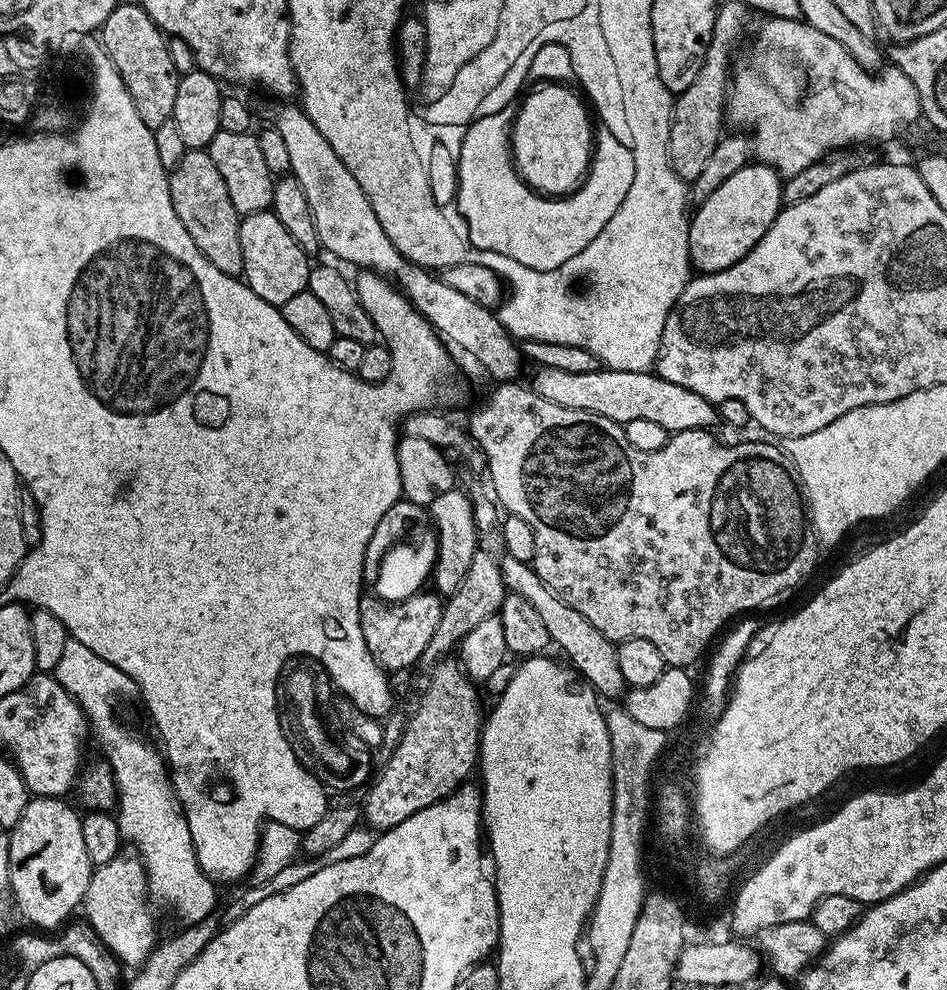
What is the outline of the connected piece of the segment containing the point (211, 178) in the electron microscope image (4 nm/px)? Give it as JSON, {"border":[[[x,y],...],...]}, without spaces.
{"border":[[[202,148],[185,151],[182,162],[168,172],[168,185],[174,214],[178,214],[182,226],[186,226],[186,234],[194,238],[194,246],[198,246],[222,274],[239,277],[244,271],[240,241],[242,217],[234,210],[234,202],[230,202],[230,190],[226,190],[226,182],[218,166],[214,166],[214,158]]]}

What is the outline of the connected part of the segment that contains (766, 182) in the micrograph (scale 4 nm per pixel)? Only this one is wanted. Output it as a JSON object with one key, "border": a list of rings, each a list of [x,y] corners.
{"border":[[[749,162],[738,174],[730,174],[706,202],[702,202],[691,213],[688,222],[688,259],[692,262],[692,267],[697,273],[721,272],[734,262],[738,262],[756,243],[770,230],[774,218],[780,213],[782,201],[780,199],[780,189],[782,187],[782,177],[768,164],[759,162]]]}

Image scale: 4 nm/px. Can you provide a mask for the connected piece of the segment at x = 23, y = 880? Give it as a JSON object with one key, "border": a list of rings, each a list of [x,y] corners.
{"border":[[[54,796],[29,799],[22,818],[18,818],[16,825],[10,829],[8,888],[21,914],[30,923],[37,924],[32,925],[37,929],[59,929],[69,919],[67,916],[83,905],[86,886],[92,877],[94,865],[90,858],[86,858],[86,845],[82,842],[80,825],[81,813],[75,812],[68,802],[67,799]]]}

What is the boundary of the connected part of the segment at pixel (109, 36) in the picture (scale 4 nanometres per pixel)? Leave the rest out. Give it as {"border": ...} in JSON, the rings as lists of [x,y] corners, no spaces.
{"border":[[[117,3],[110,18],[106,18],[103,28],[99,29],[99,36],[101,42],[104,43],[101,44],[103,52],[108,55],[110,62],[114,62],[114,66],[130,94],[130,102],[134,102],[134,110],[138,110],[138,118],[142,118],[142,122],[146,122],[146,126],[153,130],[162,126],[162,122],[171,120],[174,114],[174,97],[178,95],[181,73],[177,72],[174,66],[169,41],[160,31],[160,27],[152,21],[150,14],[146,14],[146,10],[142,10],[139,3]]]}

